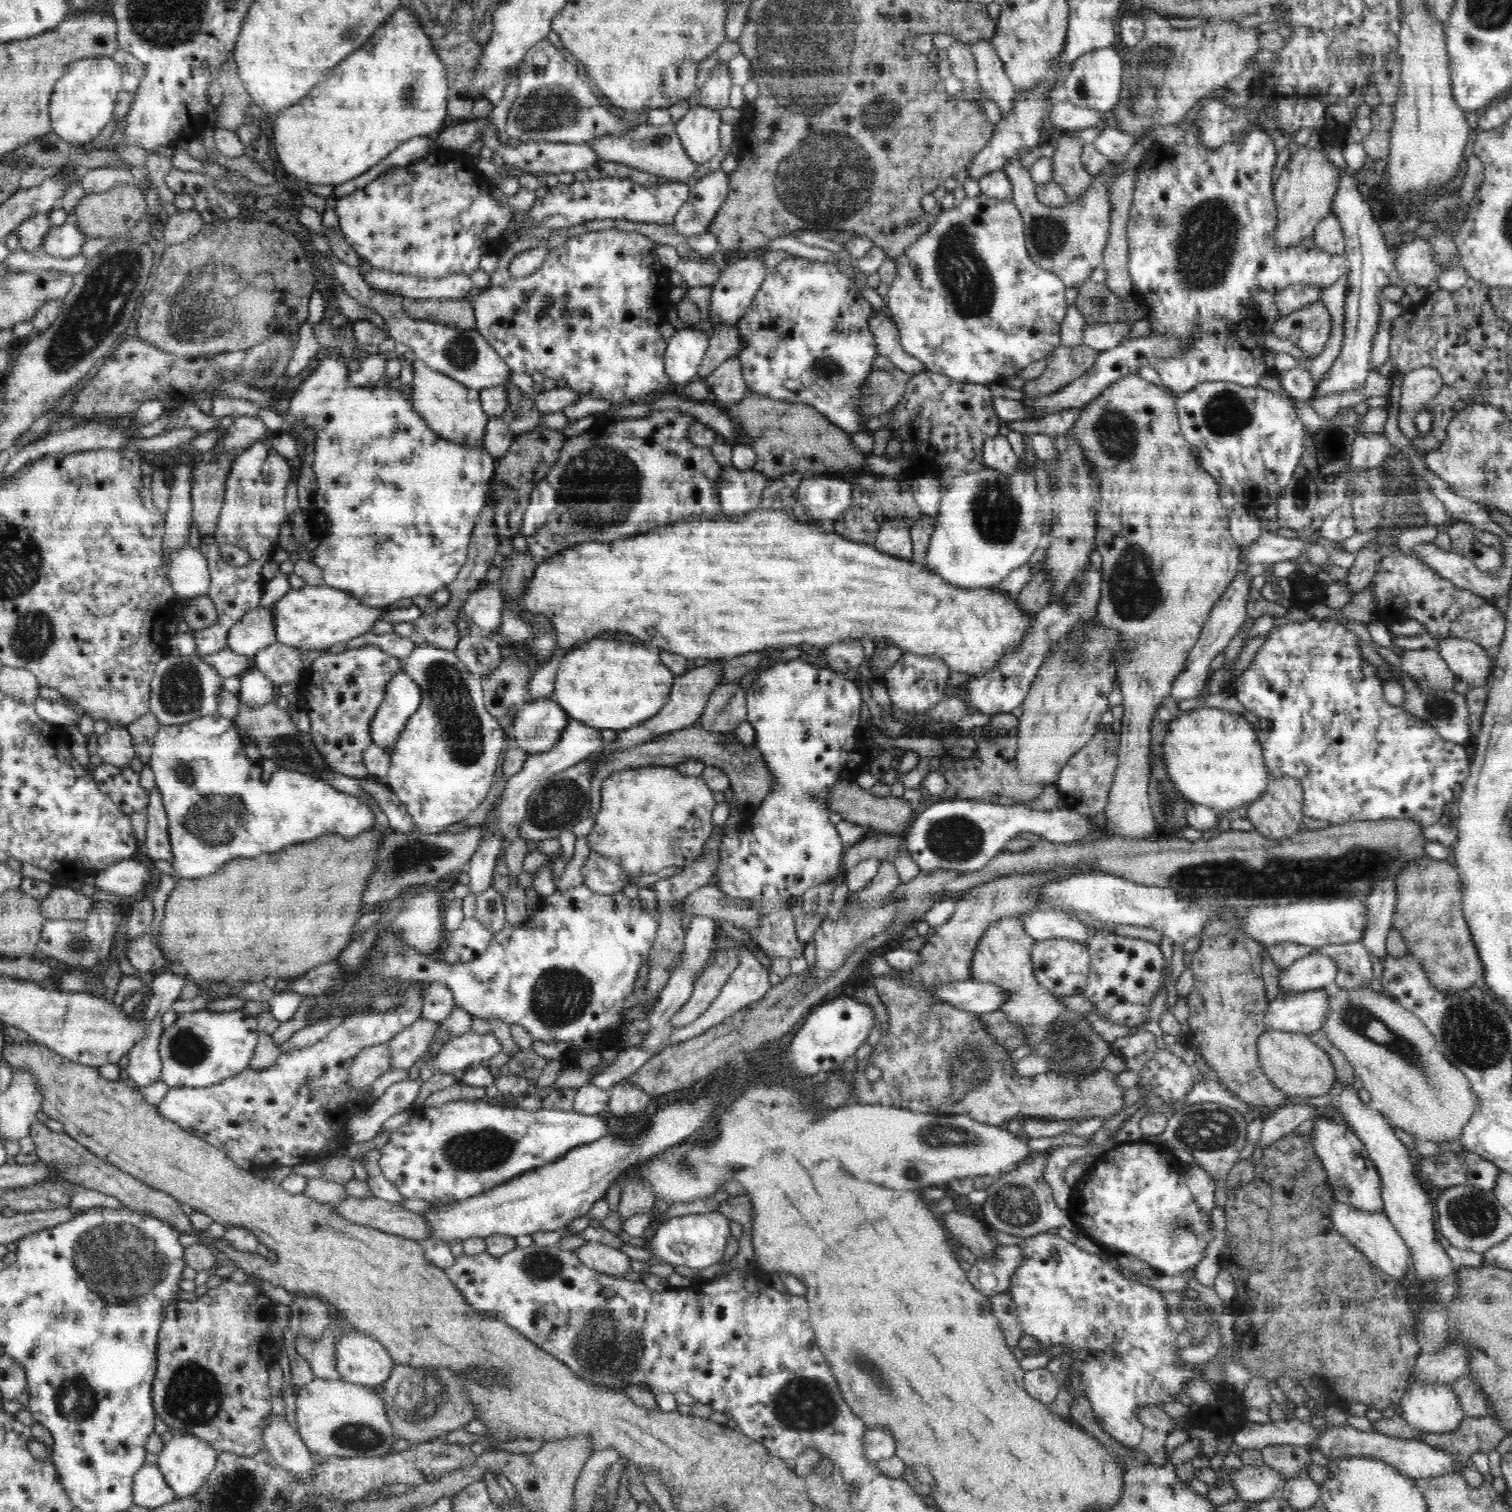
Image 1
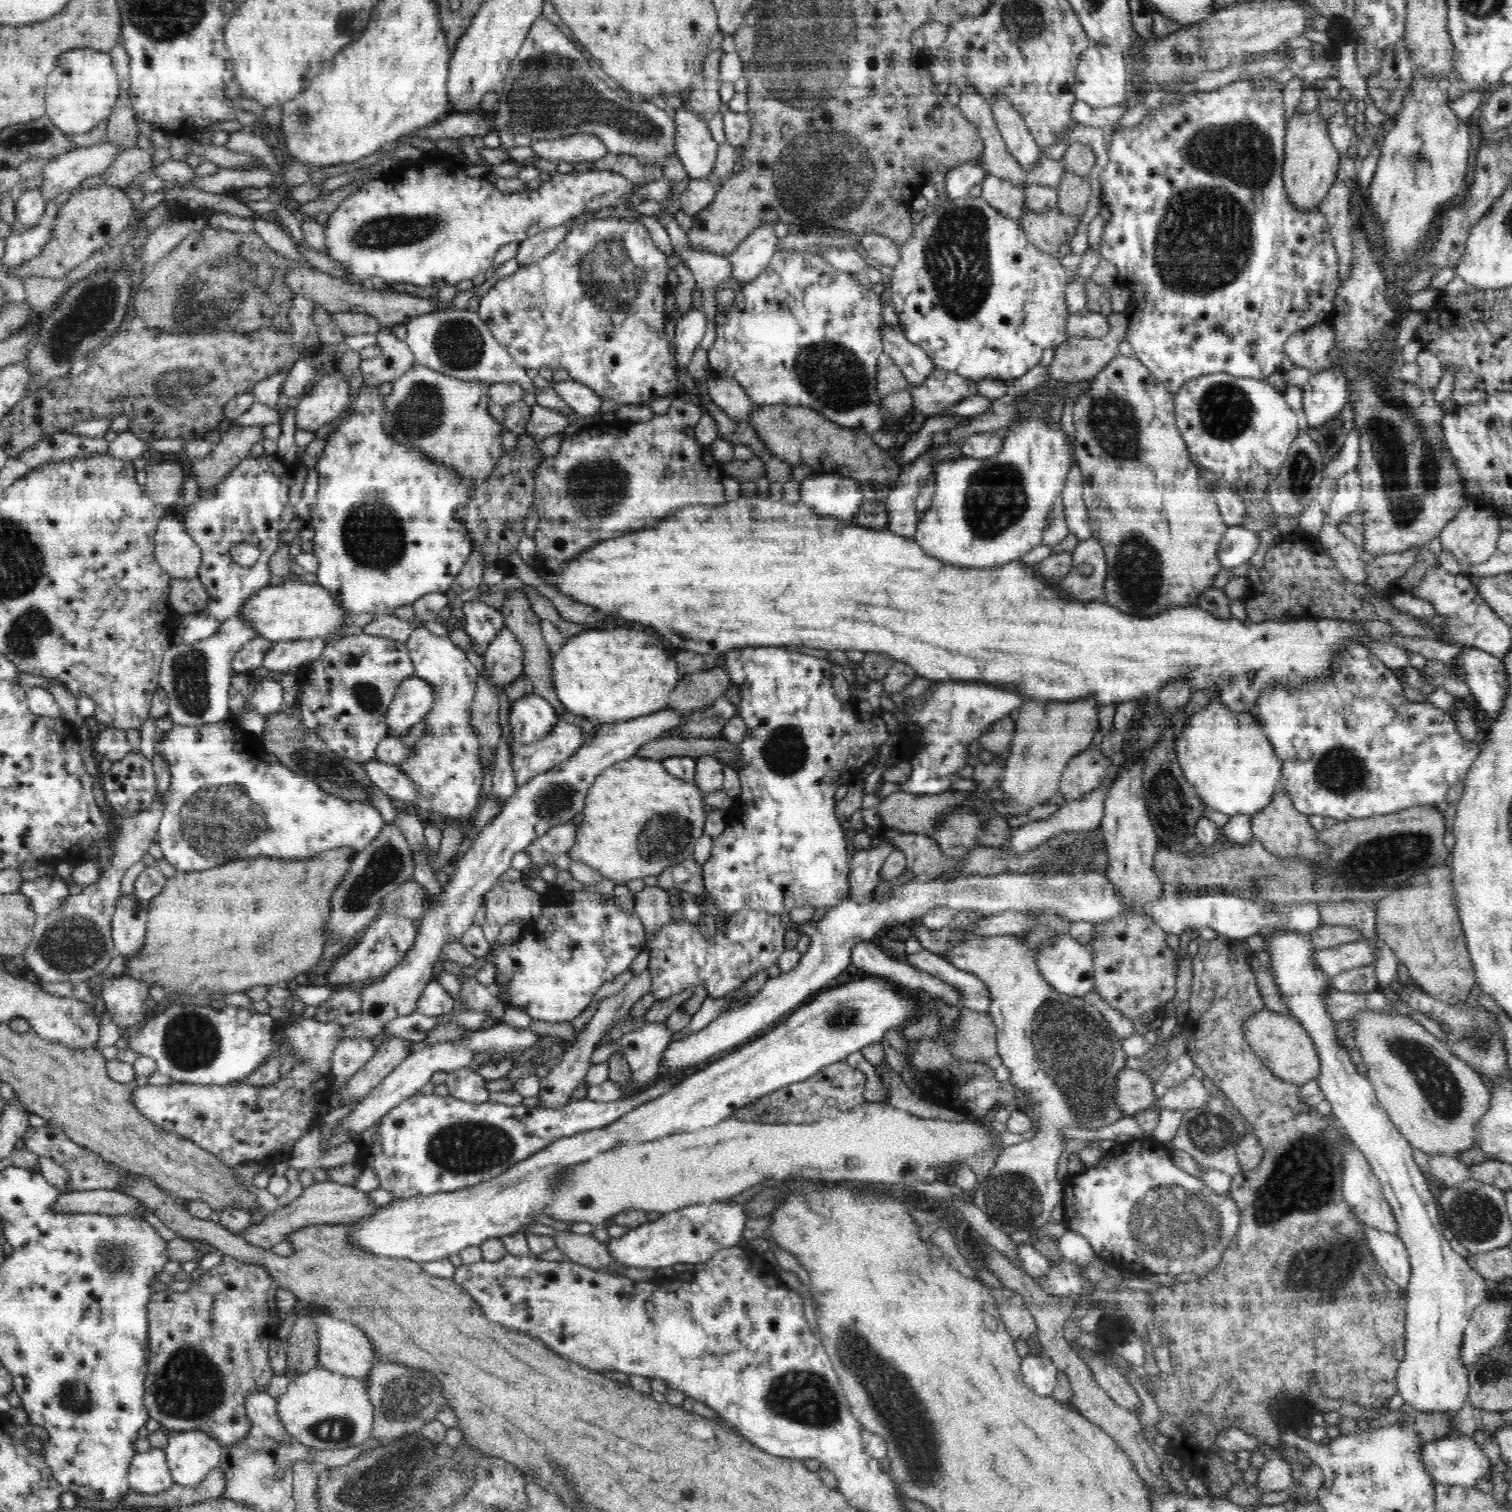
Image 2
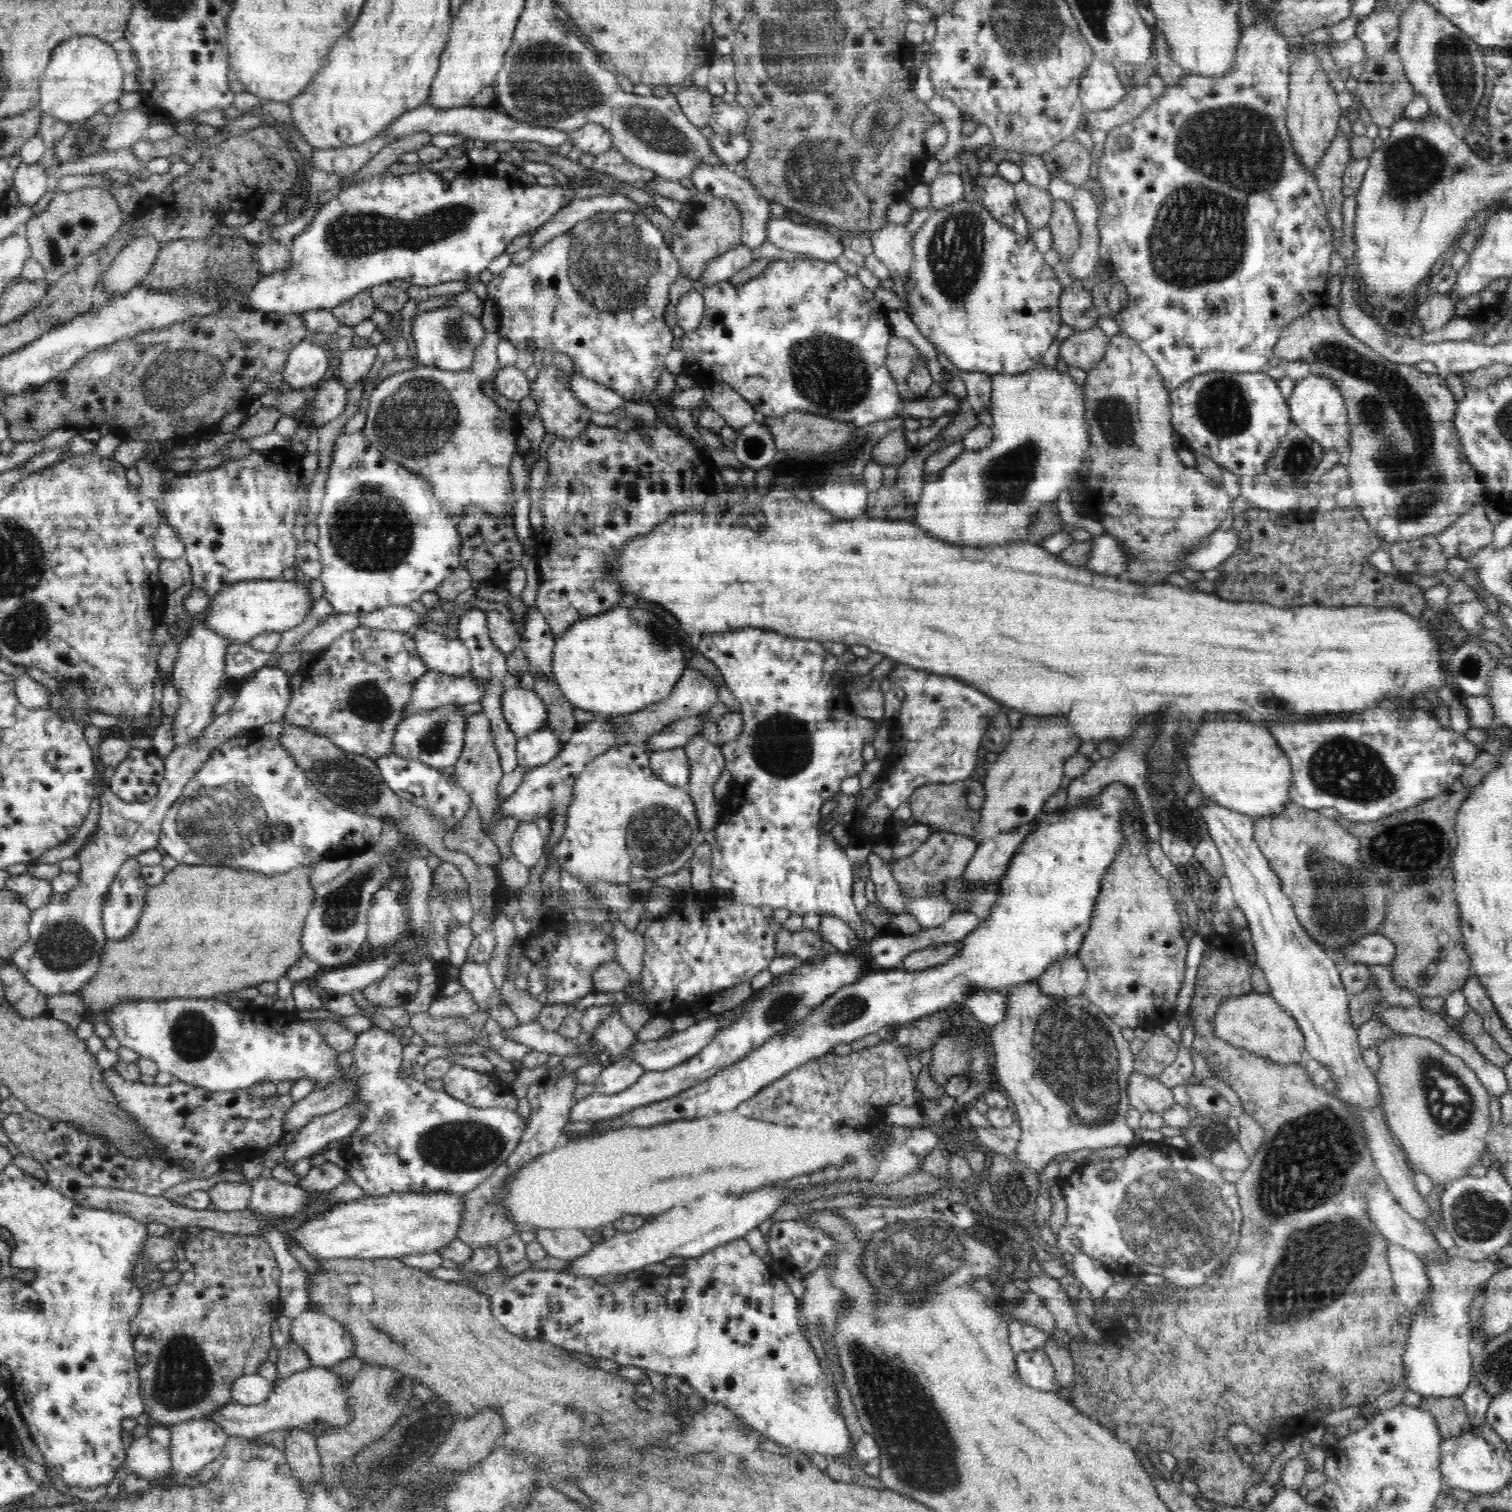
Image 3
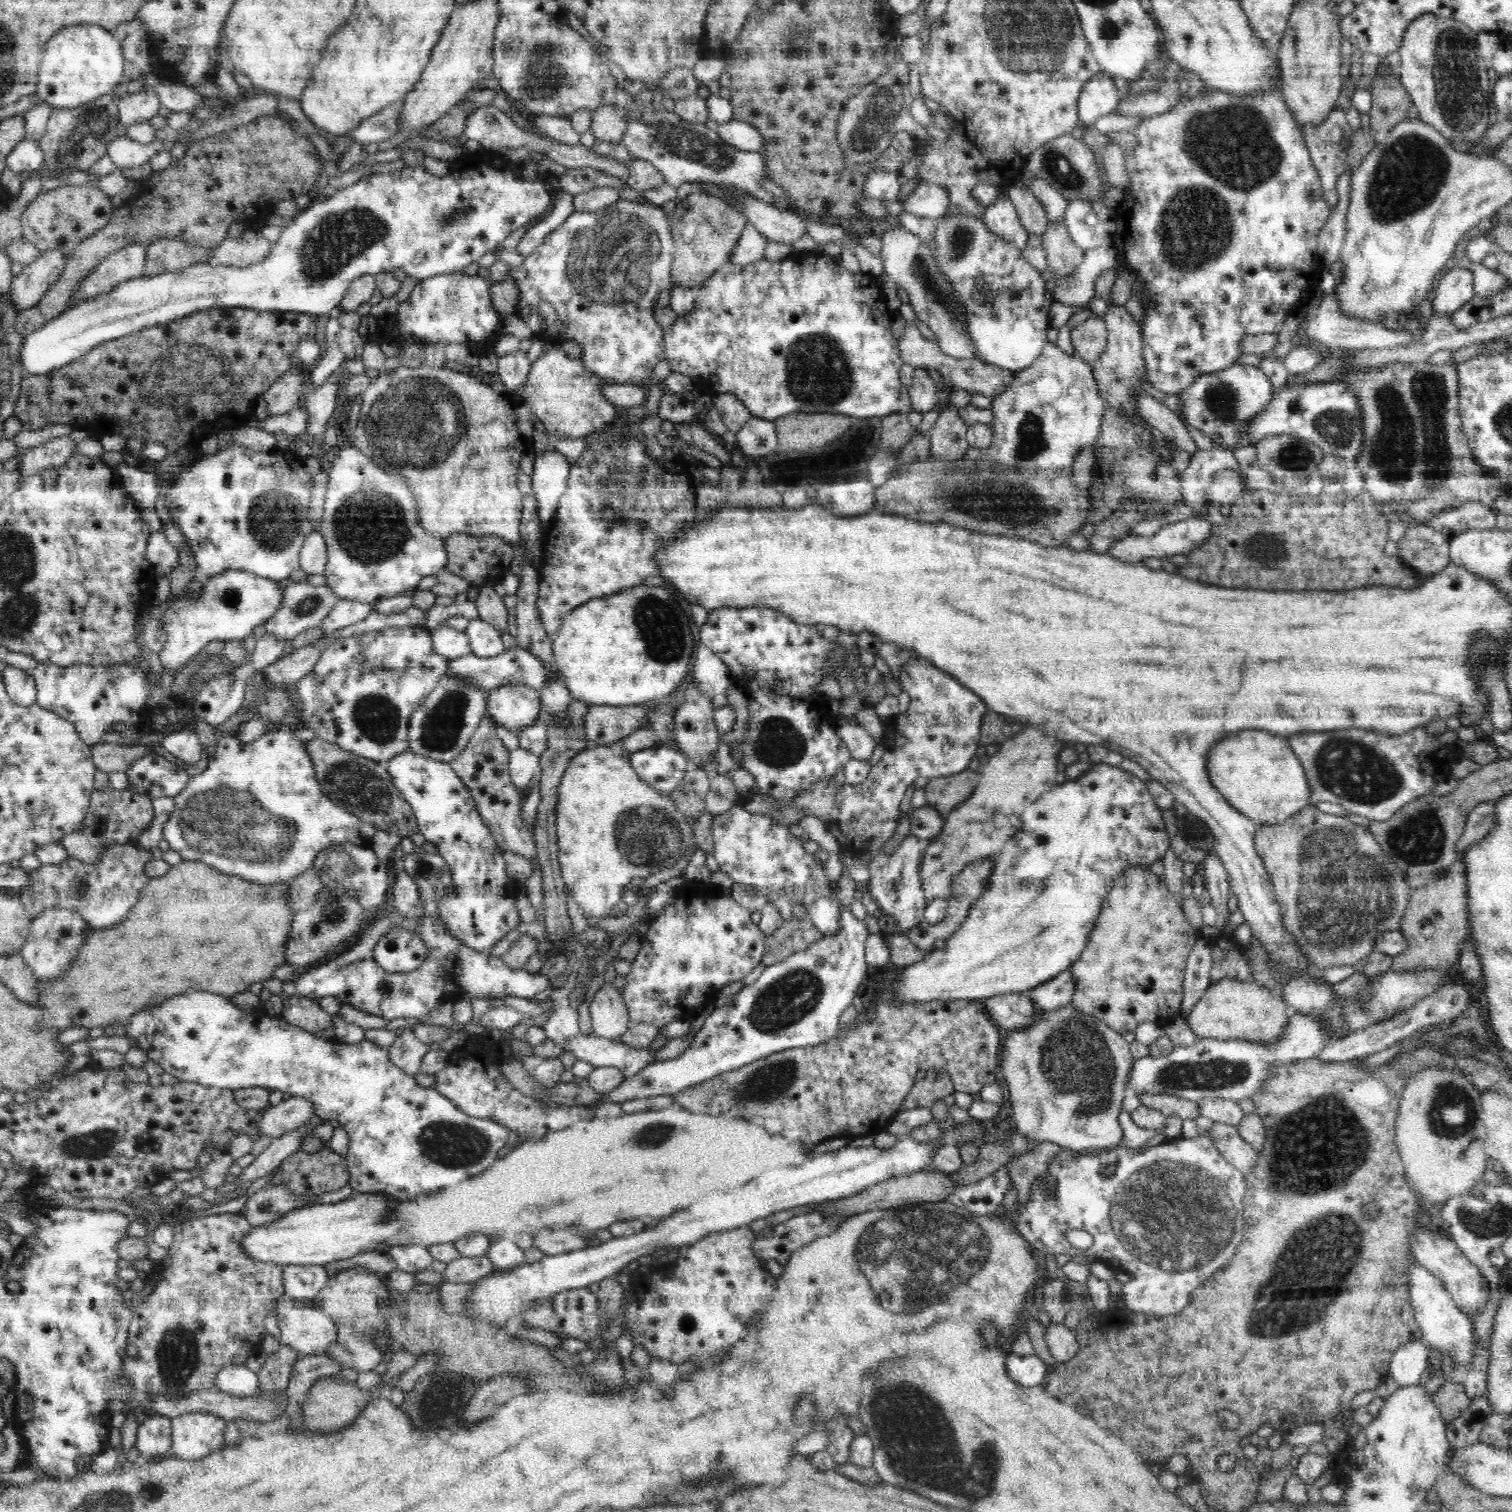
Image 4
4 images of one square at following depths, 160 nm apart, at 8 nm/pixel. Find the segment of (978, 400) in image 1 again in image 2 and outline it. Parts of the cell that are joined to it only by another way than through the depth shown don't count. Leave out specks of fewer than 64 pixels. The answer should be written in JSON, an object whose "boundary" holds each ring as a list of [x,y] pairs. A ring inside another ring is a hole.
{"boundary":[[[935,368],[922,384],[909,386],[908,392],[912,395],[912,406],[928,419],[963,398],[978,394],[978,386],[978,381]]]}

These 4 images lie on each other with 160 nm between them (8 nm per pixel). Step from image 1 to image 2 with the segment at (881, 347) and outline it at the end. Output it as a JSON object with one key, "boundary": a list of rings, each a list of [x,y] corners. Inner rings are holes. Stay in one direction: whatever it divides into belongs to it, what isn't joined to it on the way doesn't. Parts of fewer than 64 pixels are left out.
{"boundary":[[[885,325],[882,328],[882,345],[884,352],[900,367],[910,386],[922,384],[935,369],[928,354],[908,341],[901,329]]]}

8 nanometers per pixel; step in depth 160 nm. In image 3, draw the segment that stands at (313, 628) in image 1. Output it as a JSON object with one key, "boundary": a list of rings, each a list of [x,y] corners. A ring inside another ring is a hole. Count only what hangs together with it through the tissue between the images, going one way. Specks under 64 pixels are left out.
{"boundary":[[[284,579],[236,582],[224,586],[213,596],[203,626],[239,644],[249,642],[258,634],[282,634],[298,626],[309,615],[313,598],[308,589],[301,582]]]}

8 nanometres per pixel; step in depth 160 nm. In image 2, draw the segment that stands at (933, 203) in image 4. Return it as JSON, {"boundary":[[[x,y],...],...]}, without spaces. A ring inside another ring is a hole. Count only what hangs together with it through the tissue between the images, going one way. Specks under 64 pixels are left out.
{"boundary":[[[977,159],[952,167],[946,174],[946,200],[956,200],[969,194],[969,190],[983,181],[985,170]]]}

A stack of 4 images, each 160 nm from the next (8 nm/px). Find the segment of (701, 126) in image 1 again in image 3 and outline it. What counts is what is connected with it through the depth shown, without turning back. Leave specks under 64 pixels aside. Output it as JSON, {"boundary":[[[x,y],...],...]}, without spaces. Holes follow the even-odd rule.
{"boundary":[[[698,164],[692,172],[693,186],[696,191],[710,193],[712,196],[729,198],[736,205],[741,214],[741,243],[750,247],[752,251],[768,241],[767,224],[769,221],[769,202],[758,193],[758,189],[748,181],[738,177],[732,172],[731,167],[709,166],[709,164]]]}

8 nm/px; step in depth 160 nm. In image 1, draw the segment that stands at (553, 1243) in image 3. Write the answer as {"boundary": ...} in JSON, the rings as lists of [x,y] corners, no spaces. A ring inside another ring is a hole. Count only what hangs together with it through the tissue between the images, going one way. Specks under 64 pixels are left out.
{"boundary":[[[586,1241],[586,1244],[573,1250],[573,1253],[580,1262],[602,1274],[623,1277],[626,1272],[632,1271],[631,1258],[620,1249],[606,1244]]]}

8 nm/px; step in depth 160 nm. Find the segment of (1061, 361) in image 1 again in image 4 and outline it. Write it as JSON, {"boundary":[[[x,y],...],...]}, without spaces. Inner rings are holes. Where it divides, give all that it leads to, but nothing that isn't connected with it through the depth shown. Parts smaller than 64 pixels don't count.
{"boundary":[[[1092,316],[1071,328],[1071,343],[1076,357],[1092,364],[1106,350],[1107,326],[1102,317]]]}

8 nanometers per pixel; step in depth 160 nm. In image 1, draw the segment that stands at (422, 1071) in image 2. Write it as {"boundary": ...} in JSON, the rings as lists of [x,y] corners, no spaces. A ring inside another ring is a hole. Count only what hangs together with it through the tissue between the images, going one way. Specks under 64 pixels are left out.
{"boundary":[[[468,1031],[444,1043],[436,1058],[429,1060],[428,1064],[440,1073],[452,1074],[476,1066],[500,1052],[503,1052],[502,1043],[494,1034]]]}

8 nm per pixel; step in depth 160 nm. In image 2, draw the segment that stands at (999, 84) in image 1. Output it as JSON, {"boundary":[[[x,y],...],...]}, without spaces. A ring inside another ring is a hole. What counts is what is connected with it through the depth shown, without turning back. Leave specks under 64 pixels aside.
{"boundary":[[[1006,98],[993,101],[990,106],[1009,153],[1027,173],[1030,172],[1044,156],[1026,128],[1024,119]]]}

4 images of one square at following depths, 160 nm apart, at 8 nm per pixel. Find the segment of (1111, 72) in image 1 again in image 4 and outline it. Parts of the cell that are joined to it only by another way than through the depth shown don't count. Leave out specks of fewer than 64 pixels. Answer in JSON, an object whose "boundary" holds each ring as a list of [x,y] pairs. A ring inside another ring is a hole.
{"boundary":[[[1096,74],[1084,87],[1077,107],[1081,126],[1094,125],[1098,118],[1113,112],[1121,102],[1116,82],[1110,74]]]}

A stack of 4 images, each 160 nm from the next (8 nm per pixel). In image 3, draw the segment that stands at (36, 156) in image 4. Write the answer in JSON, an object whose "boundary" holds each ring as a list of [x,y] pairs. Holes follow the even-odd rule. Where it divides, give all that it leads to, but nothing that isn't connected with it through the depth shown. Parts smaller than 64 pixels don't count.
{"boundary":[[[24,163],[18,165],[14,172],[13,187],[19,200],[28,207],[34,206],[43,194],[50,188],[51,180],[44,171],[44,165],[38,163]]]}

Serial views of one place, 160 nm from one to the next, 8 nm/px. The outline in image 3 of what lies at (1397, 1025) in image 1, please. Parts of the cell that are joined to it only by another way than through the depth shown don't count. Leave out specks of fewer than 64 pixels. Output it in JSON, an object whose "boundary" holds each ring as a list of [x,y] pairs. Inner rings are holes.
{"boundary":[[[1392,1032],[1376,1047],[1382,1059],[1376,1076],[1380,1104],[1389,1130],[1403,1147],[1411,1168],[1424,1172],[1433,1185],[1444,1188],[1450,1182],[1467,1176],[1467,1169],[1478,1165],[1482,1152],[1487,1149],[1491,1122],[1491,1095],[1476,1073],[1458,1056],[1450,1054],[1440,1043],[1429,1038]]]}

